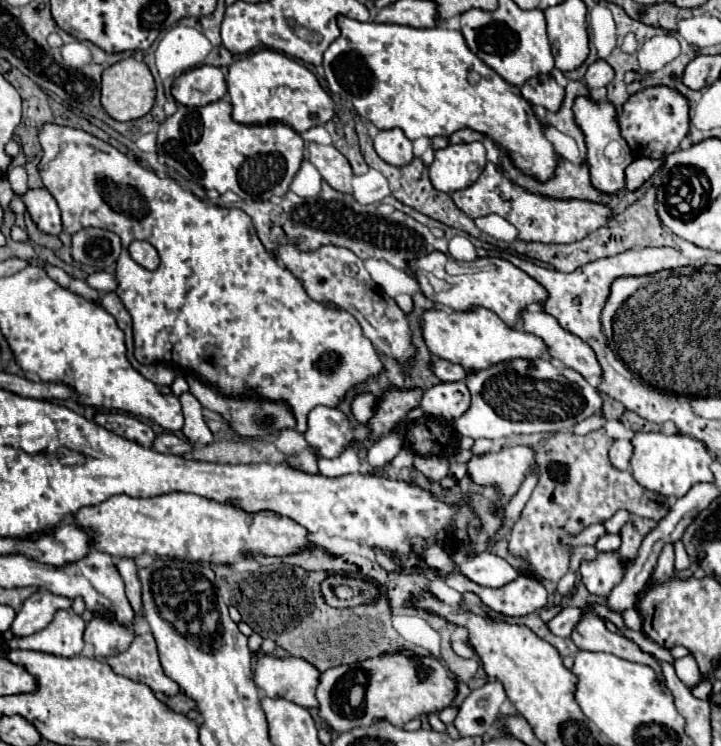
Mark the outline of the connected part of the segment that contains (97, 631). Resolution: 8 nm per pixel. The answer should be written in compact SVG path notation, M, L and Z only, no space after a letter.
M93 615L85 629L85 643L91 643L95 657L109 657L125 651L135 639L133 625L125 627L117 621L107 621L101 615Z

